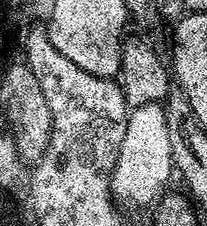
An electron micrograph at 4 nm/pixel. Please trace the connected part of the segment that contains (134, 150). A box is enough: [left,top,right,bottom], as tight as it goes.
[111,103,174,207]

